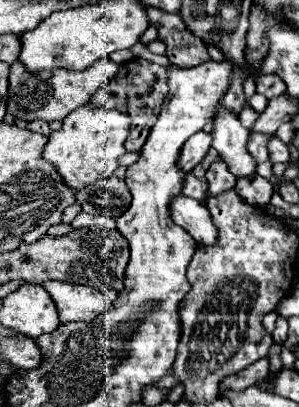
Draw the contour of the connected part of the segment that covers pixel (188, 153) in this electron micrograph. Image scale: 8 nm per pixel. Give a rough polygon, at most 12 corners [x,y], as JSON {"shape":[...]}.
{"shape":[[194,133],[182,147],[180,169],[190,171],[206,157],[212,137]]}

